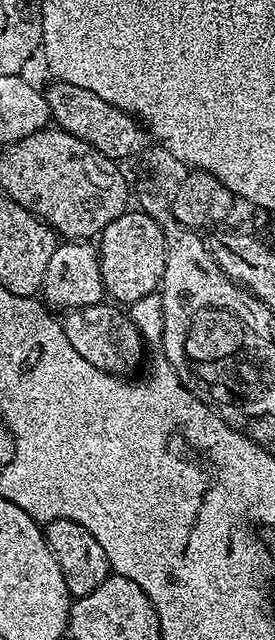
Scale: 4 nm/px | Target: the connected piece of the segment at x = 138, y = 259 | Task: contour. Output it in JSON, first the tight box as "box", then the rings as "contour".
{"box":[98,211,166,307],"contour":[[[125,211],[98,235],[98,260],[100,281],[104,284],[105,294],[113,302],[131,307],[138,299],[153,296],[159,290],[160,280],[166,271],[163,225],[159,225],[145,213]]]}

